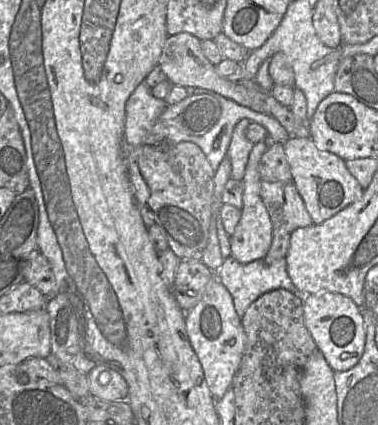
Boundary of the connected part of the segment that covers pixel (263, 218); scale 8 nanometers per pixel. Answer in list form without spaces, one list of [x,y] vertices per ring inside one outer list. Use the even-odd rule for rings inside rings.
[[[267,137],[266,140],[260,141],[253,146],[245,168],[245,174],[242,179],[244,192],[241,218],[234,233],[230,236],[231,255],[242,264],[248,264],[256,260],[263,260],[272,243],[272,223],[265,204],[261,198],[261,178],[259,172],[260,159],[272,143],[275,142],[272,141],[271,138]]]

